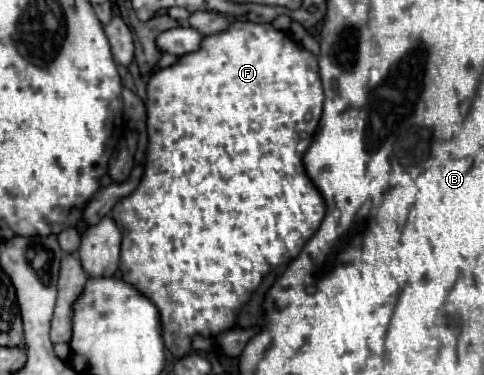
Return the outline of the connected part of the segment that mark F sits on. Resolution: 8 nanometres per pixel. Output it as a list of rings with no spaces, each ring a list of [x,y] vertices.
[[[242,19],[230,21],[228,29],[222,33],[206,35],[200,43],[200,49],[194,53],[182,55],[174,65],[166,69],[158,69],[152,73],[146,85],[146,109],[148,109],[148,153],[144,163],[144,175],[136,191],[124,199],[120,199],[112,209],[112,218],[122,233],[120,251],[120,275],[122,279],[138,289],[144,297],[148,297],[160,311],[162,321],[162,337],[164,345],[170,349],[174,357],[184,357],[192,349],[194,335],[218,335],[234,325],[238,309],[250,299],[252,291],[260,285],[262,277],[270,271],[270,267],[288,263],[294,259],[302,245],[316,233],[320,227],[326,205],[318,189],[310,183],[302,155],[312,143],[314,131],[322,117],[324,91],[318,75],[318,59],[294,43],[284,31],[274,29],[270,23],[250,23]]]

